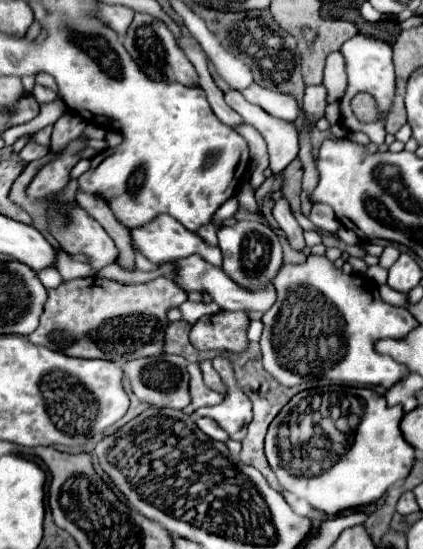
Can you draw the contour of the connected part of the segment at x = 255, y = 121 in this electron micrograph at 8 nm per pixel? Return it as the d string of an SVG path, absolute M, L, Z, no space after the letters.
M236 90L228 92L224 100L244 118L246 124L254 126L264 136L270 154L270 168L274 174L280 174L298 156L298 130L294 122L270 116L260 106L246 102Z

